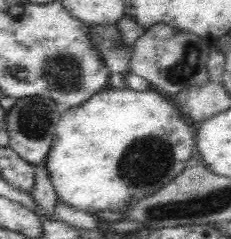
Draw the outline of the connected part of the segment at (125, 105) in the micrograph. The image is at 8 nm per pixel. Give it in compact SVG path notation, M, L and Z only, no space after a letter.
M111 87L100 91L100 93L96 93L96 95L94 95L88 103L82 105L82 107L65 111L65 113L61 115L60 121L58 121L50 153L48 153L46 163L43 165L46 177L52 184L56 197L58 201L60 201L60 205L66 205L68 209L72 209L72 211L76 211L76 213L84 213L84 215L92 215L92 217L100 219L100 217L104 217L104 213L126 213L126 211L129 211L134 205L138 205L140 201L158 195L164 187L170 185L170 183L174 182L174 179L179 177L180 173L188 167L188 161L190 161L192 155L194 155L195 134L193 133L193 128L188 126L188 123L182 118L182 114L182 111L177 108L172 101L167 101L153 89L150 91L136 91L132 90L132 88L114 89Z

